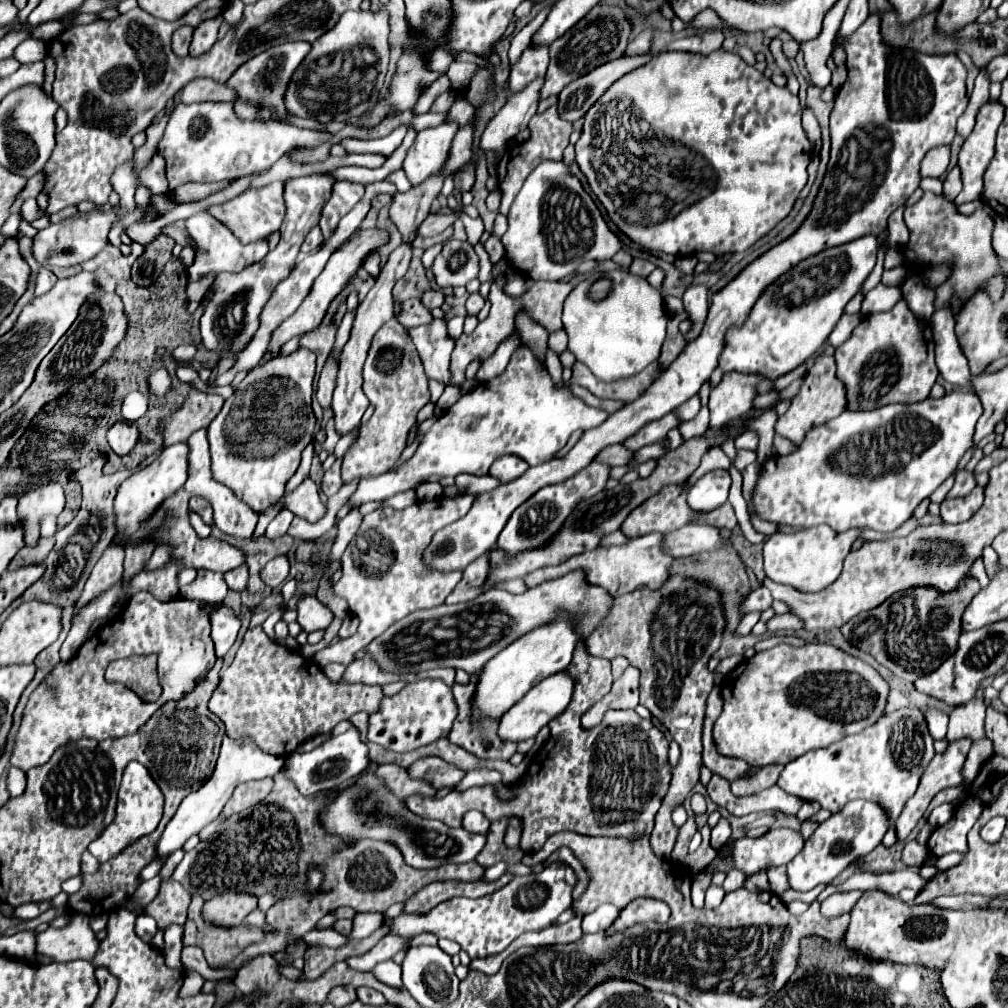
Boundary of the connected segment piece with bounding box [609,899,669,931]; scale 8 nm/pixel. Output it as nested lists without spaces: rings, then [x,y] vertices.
[[[635,899],[635,903],[629,903],[629,907],[621,911],[621,915],[617,917],[617,921],[609,931],[617,931],[641,921],[653,921],[653,919],[659,919],[659,923],[665,923],[669,919],[669,907],[655,899]]]

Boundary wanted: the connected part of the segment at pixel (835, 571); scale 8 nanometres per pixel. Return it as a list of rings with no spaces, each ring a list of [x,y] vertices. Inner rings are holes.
[[[827,525],[809,527],[799,533],[775,533],[765,541],[765,575],[775,583],[785,583],[803,593],[817,593],[829,587],[843,569],[843,561],[851,549],[851,543],[859,537],[861,529],[835,533]]]

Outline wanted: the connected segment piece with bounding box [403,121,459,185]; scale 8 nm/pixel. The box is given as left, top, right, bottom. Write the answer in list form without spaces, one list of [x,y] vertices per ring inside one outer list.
[[[445,121],[437,127],[429,127],[417,133],[415,143],[409,147],[403,161],[403,171],[407,173],[411,185],[423,183],[427,175],[433,175],[433,171],[439,171],[439,167],[443,167],[457,129],[459,125],[455,121]]]

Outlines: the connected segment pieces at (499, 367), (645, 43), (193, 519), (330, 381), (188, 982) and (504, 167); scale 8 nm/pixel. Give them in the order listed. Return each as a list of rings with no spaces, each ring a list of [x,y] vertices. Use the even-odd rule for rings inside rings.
[[[513,335],[513,337],[509,337],[507,341],[503,341],[501,345],[499,345],[499,349],[495,351],[495,355],[491,355],[487,361],[483,361],[483,365],[479,367],[479,371],[477,371],[477,381],[489,381],[489,379],[493,379],[493,377],[497,377],[497,375],[501,375],[503,371],[505,371],[505,367],[507,367],[507,363],[509,363],[509,357],[513,355],[513,351],[517,349],[517,345],[519,345],[519,335]]]
[[[645,29],[643,33],[639,33],[629,45],[625,55],[643,55],[651,49],[651,39],[653,39],[653,29]]]
[[[189,511],[189,519],[192,527],[200,538],[207,538],[211,534],[211,527],[207,526],[197,513]]]
[[[327,359],[325,367],[321,371],[319,383],[317,383],[317,393],[315,393],[315,397],[323,409],[331,407],[331,395],[337,385],[337,371],[339,371],[339,363],[333,359]]]
[[[189,971],[187,977],[185,977],[185,983],[183,983],[183,987],[181,987],[181,995],[187,997],[187,995],[199,993],[201,987],[203,987],[203,983],[205,983],[205,979],[203,979],[197,971]]]
[[[551,105],[547,111],[539,113],[539,115],[533,115],[533,119],[529,121],[529,139],[523,141],[521,145],[509,149],[501,161],[497,163],[497,179],[499,179],[499,191],[501,191],[501,205],[499,205],[499,213],[501,215],[507,215],[515,195],[519,193],[523,181],[527,179],[527,175],[537,167],[537,163],[545,161],[545,159],[561,159],[563,157],[563,151],[569,143],[569,135],[573,131],[573,123],[569,121],[563,121],[557,113],[557,107]]]

